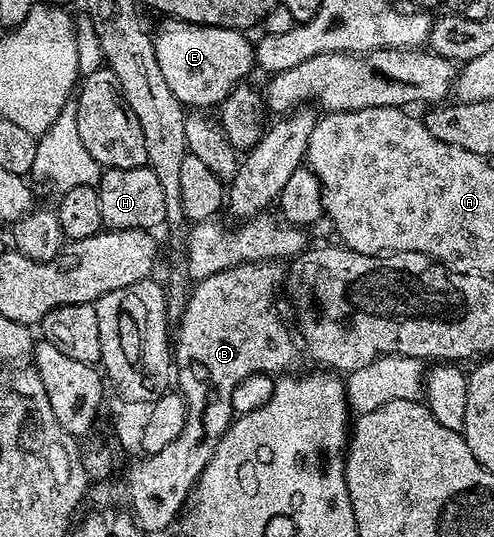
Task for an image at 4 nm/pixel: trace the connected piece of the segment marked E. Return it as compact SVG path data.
M165 18L162 19L162 24L158 26L157 32L152 33L153 38L153 50L155 52L155 58L159 64L159 70L163 72L163 82L167 82L167 86L171 86L171 94L175 94L175 98L179 98L179 102L182 106L190 106L189 104L194 104L193 108L197 110L205 110L203 108L209 107L211 104L213 106L220 105L221 101L233 91L234 88L238 87L242 83L241 80L249 71L254 71L255 61L253 59L253 49L255 47L254 41L248 40L246 33L239 28L220 28L219 26L211 26L210 24L192 24L186 20L178 20L176 18Z

